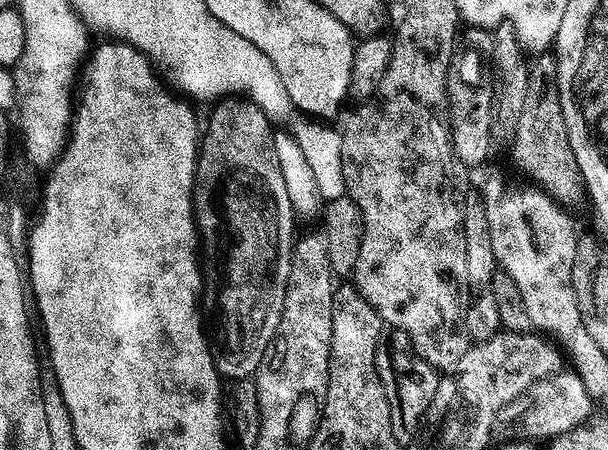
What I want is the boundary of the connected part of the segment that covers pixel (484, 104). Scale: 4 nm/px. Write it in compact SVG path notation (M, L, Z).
M466 51L457 56L450 64L446 82L448 118L450 121L450 143L456 157L467 169L478 167L490 155L496 132L496 112L494 109L493 89L488 78L488 67L482 64L478 51Z

